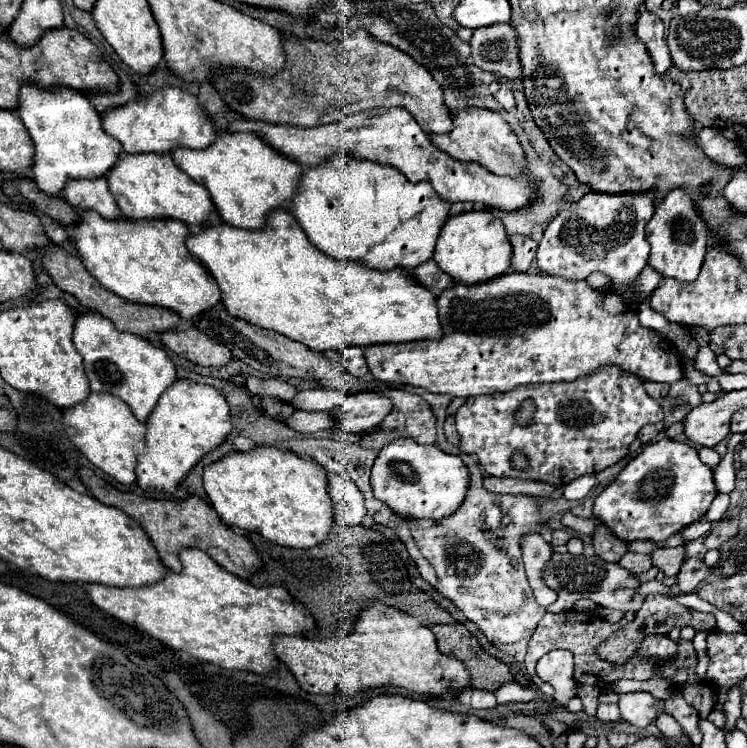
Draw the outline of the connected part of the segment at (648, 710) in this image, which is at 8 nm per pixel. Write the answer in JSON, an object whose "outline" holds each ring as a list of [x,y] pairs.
{"outline":[[[633,692],[633,694],[621,694],[619,700],[619,708],[621,708],[621,718],[627,720],[633,726],[645,728],[651,722],[657,720],[659,716],[659,708],[657,702],[651,694],[647,692]]]}

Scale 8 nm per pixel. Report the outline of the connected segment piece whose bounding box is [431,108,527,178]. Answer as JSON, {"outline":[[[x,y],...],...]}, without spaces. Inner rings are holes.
{"outline":[[[469,108],[465,112],[457,112],[453,116],[453,132],[449,132],[449,136],[431,136],[431,142],[441,152],[449,154],[451,158],[477,162],[477,164],[485,166],[489,172],[493,172],[497,176],[515,178],[527,164],[525,152],[523,152],[523,146],[519,144],[517,134],[501,118],[501,114],[493,112],[493,110]]]}

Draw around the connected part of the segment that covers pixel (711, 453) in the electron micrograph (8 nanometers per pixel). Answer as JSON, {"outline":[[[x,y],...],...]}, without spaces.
{"outline":[[[699,448],[699,458],[701,458],[701,462],[707,464],[711,470],[717,468],[717,464],[719,464],[719,460],[721,460],[721,456],[719,456],[713,448]]]}

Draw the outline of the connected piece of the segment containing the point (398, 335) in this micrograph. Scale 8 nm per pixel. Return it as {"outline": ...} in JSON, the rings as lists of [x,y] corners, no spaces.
{"outline":[[[275,210],[261,230],[231,228],[225,222],[219,226],[211,224],[189,236],[187,248],[217,280],[223,292],[223,306],[231,316],[297,340],[313,352],[341,350],[347,346],[439,340],[443,336],[437,318],[437,296],[431,290],[411,284],[407,272],[371,272],[369,268],[359,268],[359,264],[331,260],[331,256],[319,252],[319,248],[309,242],[307,234],[289,212]]]}

